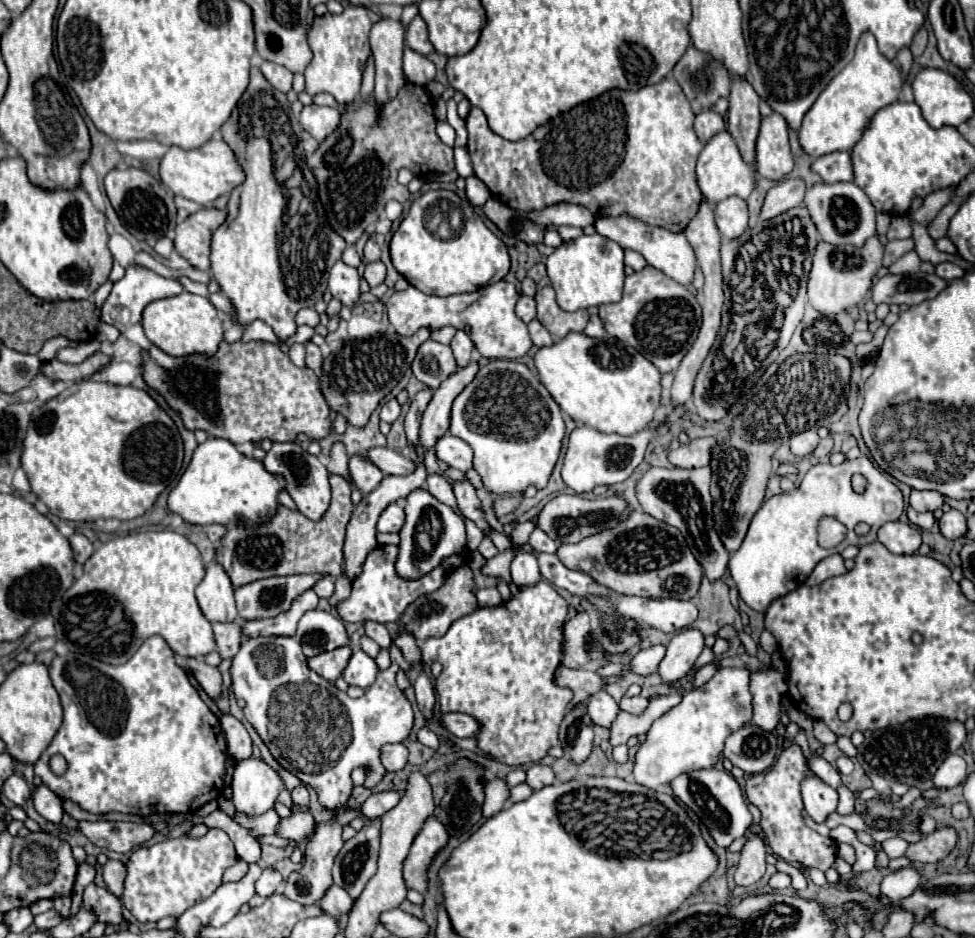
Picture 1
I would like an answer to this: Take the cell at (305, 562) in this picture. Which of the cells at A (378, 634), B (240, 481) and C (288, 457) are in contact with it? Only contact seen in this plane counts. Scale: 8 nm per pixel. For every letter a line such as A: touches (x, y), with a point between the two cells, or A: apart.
A: apart
B: touches (255, 524)
C: touches (326, 509)

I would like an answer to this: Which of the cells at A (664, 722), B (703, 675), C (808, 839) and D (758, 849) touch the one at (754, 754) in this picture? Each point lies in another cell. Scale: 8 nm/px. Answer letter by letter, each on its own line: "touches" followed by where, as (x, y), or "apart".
A: touches (730, 734)
B: apart
C: touches (767, 768)
D: apart

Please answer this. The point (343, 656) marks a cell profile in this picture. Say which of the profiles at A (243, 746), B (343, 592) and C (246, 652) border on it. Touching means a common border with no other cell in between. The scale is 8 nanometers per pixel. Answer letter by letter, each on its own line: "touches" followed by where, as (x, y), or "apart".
A: apart
B: apart
C: touches (316, 672)

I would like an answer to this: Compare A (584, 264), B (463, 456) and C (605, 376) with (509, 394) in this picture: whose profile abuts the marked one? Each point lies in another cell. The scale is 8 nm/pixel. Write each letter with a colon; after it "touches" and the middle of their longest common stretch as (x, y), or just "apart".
A: apart
B: touches (467, 443)
C: touches (550, 393)

